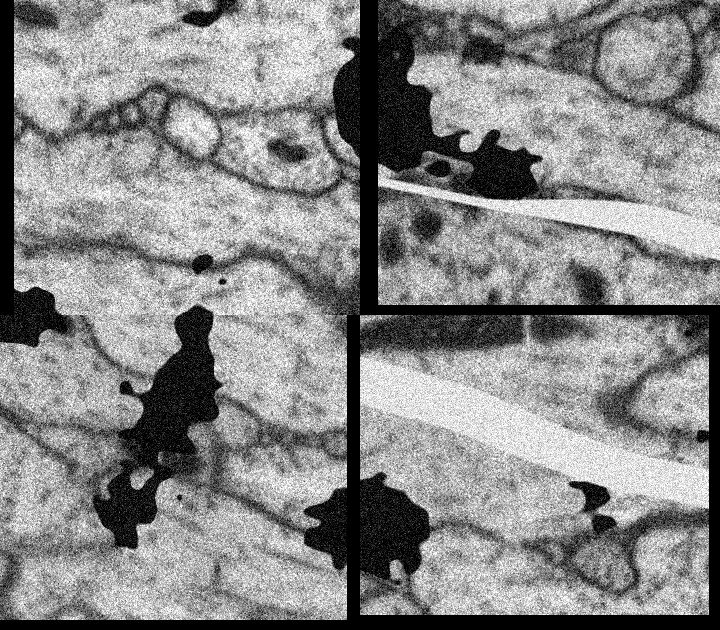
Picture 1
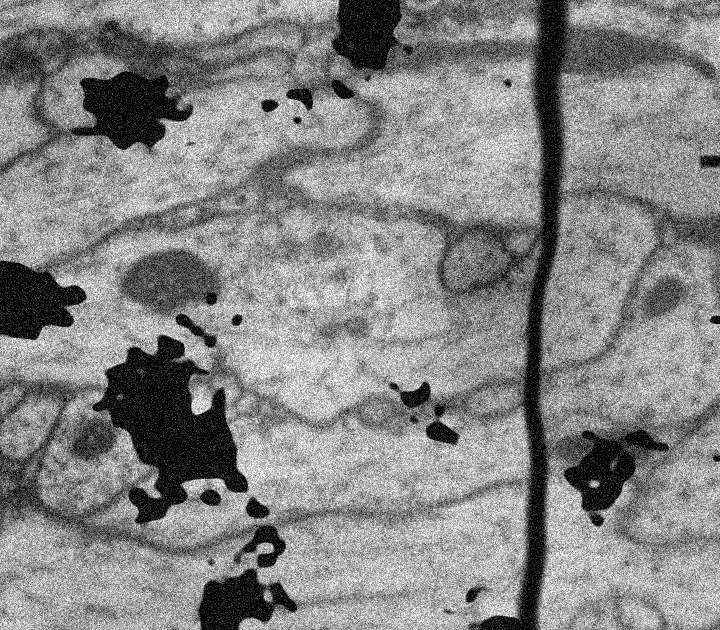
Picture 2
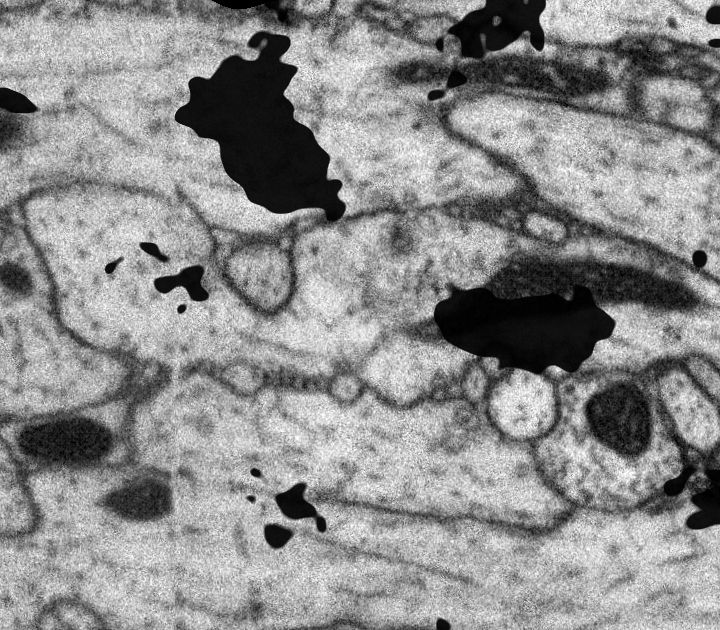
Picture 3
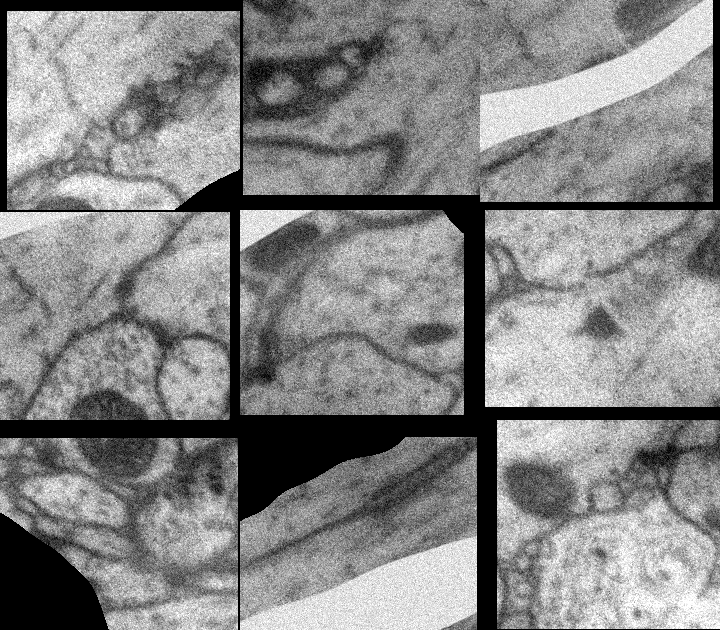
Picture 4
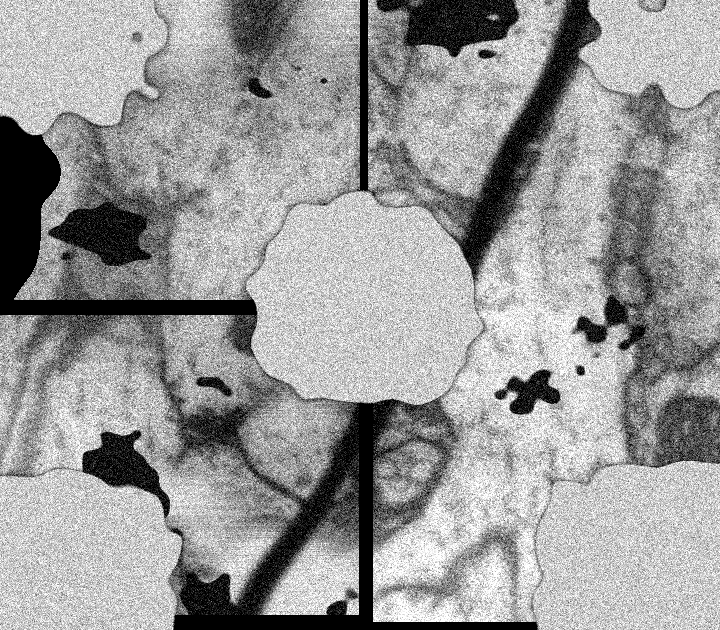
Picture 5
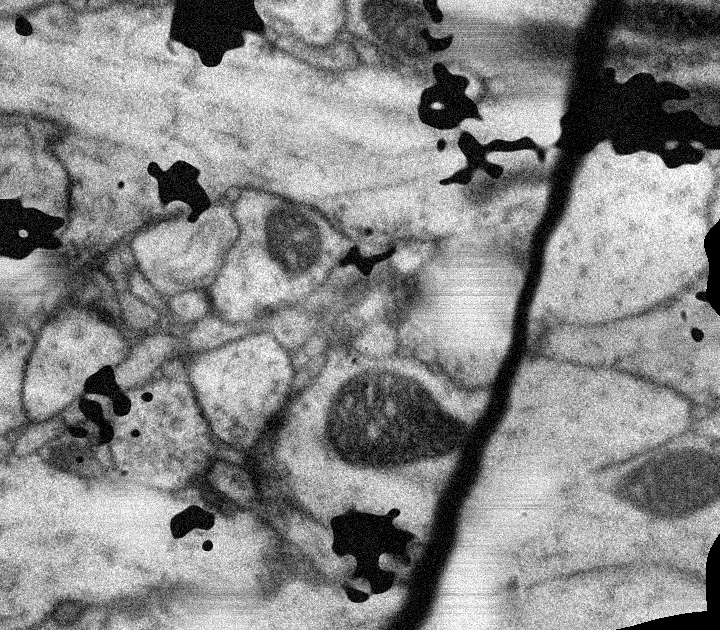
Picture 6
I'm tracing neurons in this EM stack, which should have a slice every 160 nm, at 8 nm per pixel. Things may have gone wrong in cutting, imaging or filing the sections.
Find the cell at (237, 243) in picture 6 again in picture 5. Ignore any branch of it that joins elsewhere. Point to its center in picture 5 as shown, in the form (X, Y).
(416, 419)

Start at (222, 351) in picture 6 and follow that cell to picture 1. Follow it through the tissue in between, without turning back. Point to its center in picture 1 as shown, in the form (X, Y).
(195, 131)

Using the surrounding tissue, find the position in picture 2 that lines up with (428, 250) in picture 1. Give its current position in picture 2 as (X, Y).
(318, 254)

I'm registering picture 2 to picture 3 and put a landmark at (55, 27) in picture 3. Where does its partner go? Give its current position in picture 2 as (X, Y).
(634, 27)

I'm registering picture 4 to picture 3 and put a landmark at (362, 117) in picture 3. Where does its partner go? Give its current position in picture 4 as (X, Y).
(17, 73)

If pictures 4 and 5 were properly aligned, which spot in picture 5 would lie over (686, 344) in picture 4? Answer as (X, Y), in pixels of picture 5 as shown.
(594, 116)

